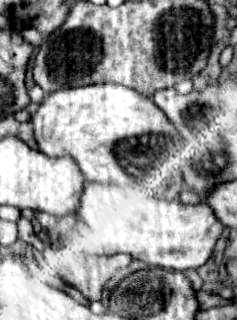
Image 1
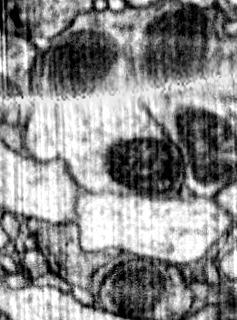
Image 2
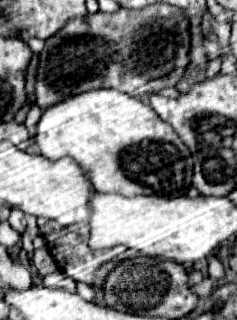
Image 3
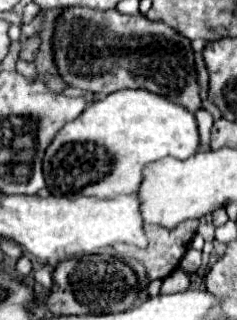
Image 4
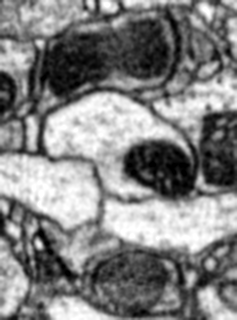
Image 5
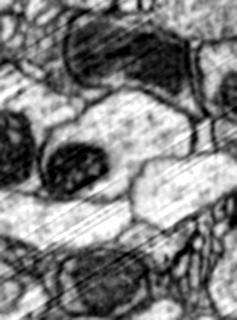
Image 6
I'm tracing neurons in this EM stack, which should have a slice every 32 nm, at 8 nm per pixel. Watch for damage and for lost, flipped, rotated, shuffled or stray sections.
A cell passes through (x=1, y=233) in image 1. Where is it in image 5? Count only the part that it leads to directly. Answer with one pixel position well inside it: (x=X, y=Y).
(x=10, y=230)

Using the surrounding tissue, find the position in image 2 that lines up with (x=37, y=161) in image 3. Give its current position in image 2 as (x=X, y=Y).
(x=29, y=162)

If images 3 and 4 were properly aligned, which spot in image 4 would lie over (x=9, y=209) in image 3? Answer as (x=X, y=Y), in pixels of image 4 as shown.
(x=227, y=209)

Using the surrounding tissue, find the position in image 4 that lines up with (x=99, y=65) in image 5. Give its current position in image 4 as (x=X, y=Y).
(x=137, y=65)

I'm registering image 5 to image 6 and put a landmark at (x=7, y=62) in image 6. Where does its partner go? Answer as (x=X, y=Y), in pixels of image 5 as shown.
(x=229, y=62)

